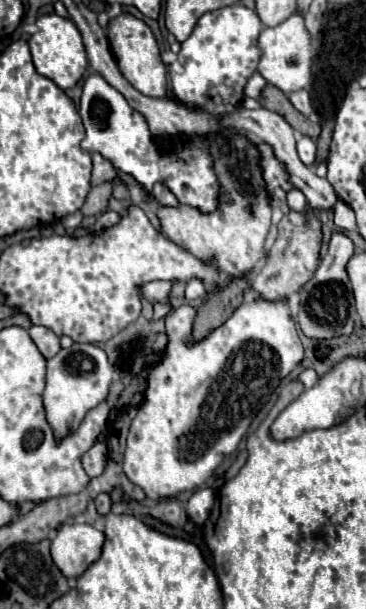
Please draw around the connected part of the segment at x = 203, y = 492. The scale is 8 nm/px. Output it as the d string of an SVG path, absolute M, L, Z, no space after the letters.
M199 489L191 495L191 499L187 501L187 513L189 517L199 525L201 521L207 521L211 507L213 507L213 499L215 499L215 491L213 489Z

